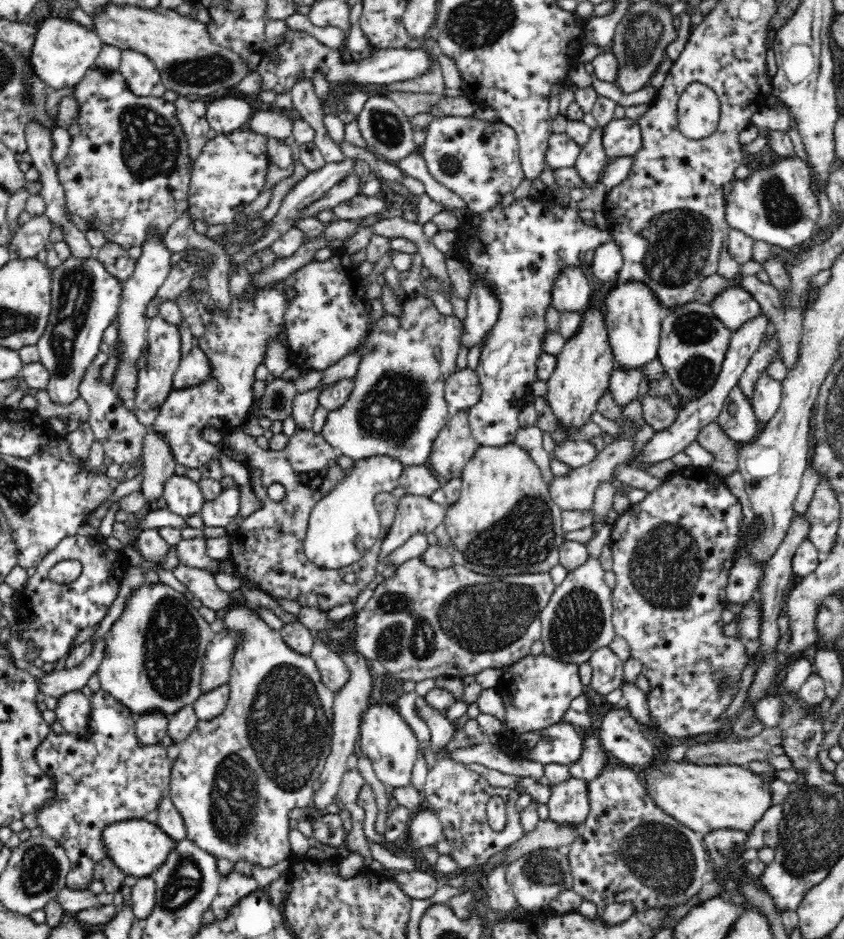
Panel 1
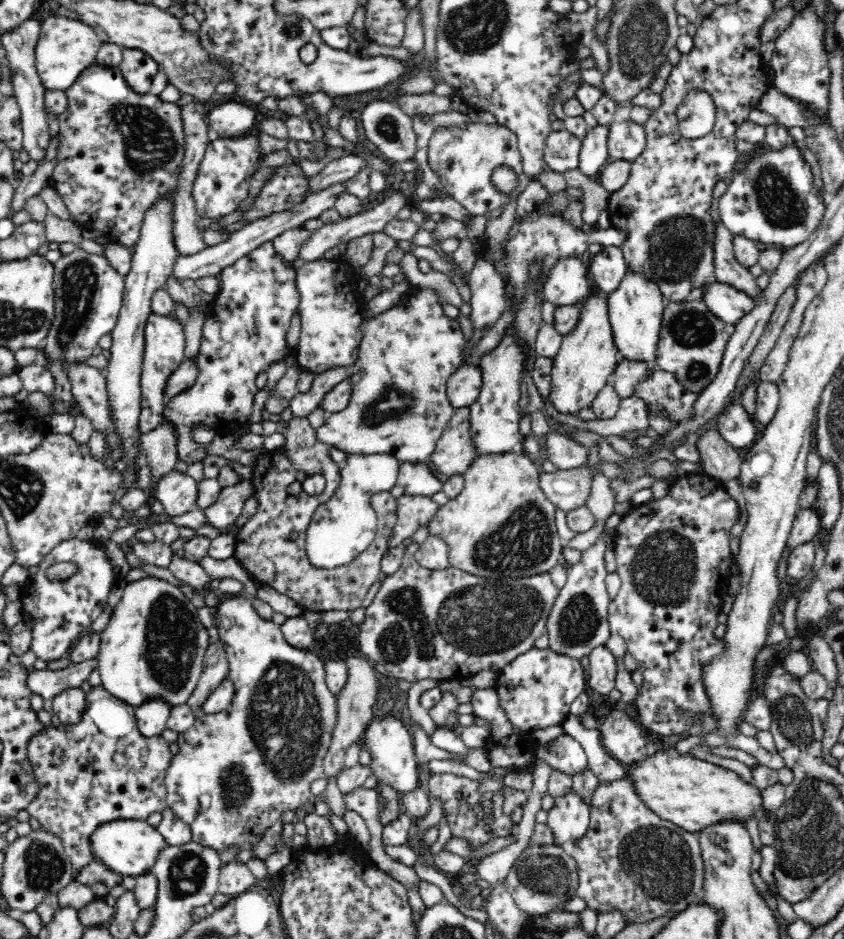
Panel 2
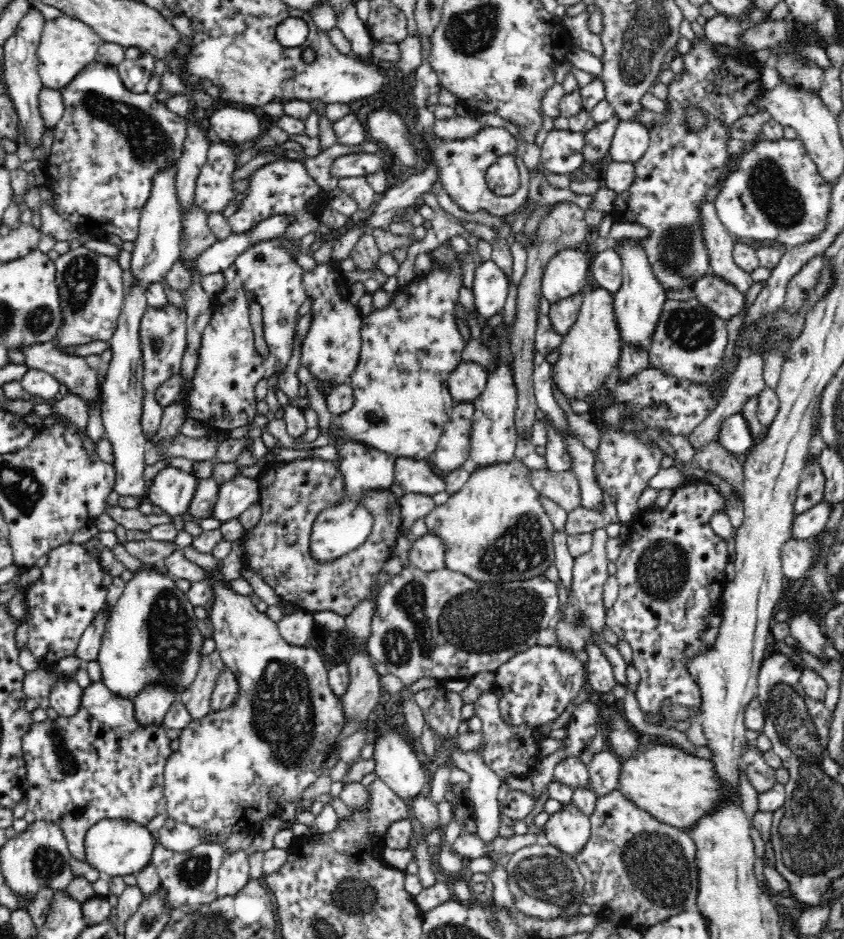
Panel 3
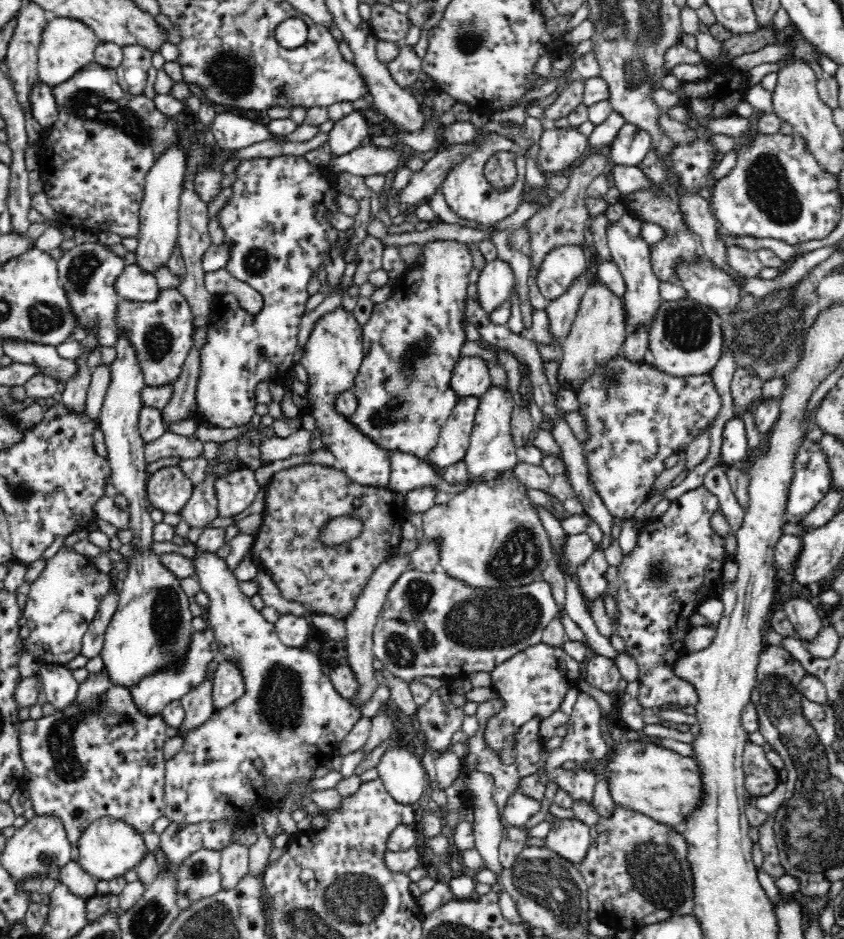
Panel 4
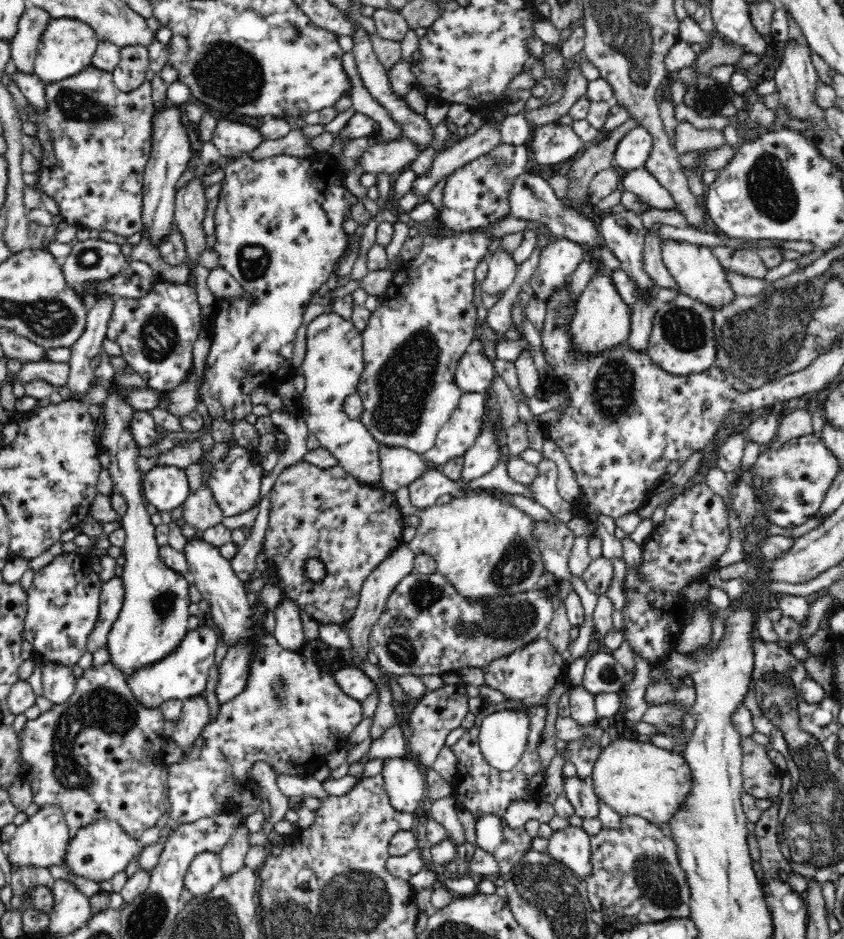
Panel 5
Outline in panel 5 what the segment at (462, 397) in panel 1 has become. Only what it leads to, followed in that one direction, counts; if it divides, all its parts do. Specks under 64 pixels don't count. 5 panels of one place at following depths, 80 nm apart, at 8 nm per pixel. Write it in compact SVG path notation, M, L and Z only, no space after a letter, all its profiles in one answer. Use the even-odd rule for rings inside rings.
M481 351L475 354L464 353L459 360L455 381L462 393L485 393L493 382L494 367Z

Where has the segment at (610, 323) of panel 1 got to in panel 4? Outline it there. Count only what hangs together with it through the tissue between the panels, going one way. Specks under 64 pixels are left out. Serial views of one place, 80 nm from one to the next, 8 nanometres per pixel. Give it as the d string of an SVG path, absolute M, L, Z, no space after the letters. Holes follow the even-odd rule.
M625 210L623 220L619 222L609 221L606 226L607 244L611 250L613 261L618 265L625 278L627 292L623 296L625 306L625 319L627 320L627 332L631 334L638 329L640 324L650 324L654 320L656 310L660 308L662 298L658 293L660 280L655 276L651 263L651 247L649 242L641 235L643 221L637 216Z

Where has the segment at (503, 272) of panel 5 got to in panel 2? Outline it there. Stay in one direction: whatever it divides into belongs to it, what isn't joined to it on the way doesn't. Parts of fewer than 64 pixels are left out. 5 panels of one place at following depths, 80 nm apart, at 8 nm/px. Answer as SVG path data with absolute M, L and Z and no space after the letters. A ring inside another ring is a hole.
M478 258L468 283L472 294L469 304L471 306L471 322L473 326L475 326L475 329L483 329L487 328L486 326L490 326L490 324L493 325L504 312L504 304L507 302L505 280L496 270L494 262L487 258Z

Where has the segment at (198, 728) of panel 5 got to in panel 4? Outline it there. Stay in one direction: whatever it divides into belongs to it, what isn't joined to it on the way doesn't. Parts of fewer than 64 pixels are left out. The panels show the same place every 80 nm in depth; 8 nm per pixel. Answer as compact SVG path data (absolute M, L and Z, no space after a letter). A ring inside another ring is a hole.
M206 680L196 688L190 689L190 692L181 698L184 720L178 726L176 736L184 740L189 732L204 724L215 714L212 688L213 684Z

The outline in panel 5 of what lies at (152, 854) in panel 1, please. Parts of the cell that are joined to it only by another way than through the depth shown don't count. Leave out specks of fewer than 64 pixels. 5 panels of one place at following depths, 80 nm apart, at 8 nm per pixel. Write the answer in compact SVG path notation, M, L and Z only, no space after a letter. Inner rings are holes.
M100 819L88 826L79 828L79 831L68 840L68 848L64 854L62 865L68 873L91 881L109 881L117 872L122 872L128 862L138 856L142 844L128 836L128 833L110 819Z

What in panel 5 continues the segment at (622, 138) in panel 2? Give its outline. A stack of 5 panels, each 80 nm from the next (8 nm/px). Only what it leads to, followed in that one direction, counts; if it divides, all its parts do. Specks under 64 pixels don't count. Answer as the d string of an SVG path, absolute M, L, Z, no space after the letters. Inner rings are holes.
M634 128L617 144L614 164L626 170L643 169L652 152L653 140L646 128Z

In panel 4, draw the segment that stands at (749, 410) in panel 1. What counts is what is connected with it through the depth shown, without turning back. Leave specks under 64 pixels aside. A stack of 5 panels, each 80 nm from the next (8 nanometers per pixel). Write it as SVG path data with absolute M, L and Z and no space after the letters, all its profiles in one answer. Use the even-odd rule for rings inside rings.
M736 416L725 424L719 465L725 468L733 467L746 456L746 452L748 439L745 424L739 416Z

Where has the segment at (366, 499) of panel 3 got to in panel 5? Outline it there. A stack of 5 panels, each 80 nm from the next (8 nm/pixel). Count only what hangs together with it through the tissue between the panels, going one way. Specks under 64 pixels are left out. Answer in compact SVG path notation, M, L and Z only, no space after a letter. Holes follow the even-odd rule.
M302 459L280 472L269 497L270 520L265 532L263 552L270 566L278 573L281 593L296 602L319 626L346 625L358 608L361 589L368 576L404 543L403 530L406 527L394 493L364 484L338 465L323 469ZM310 558L318 558L326 565L328 574L322 584L309 584L303 574L305 561Z

